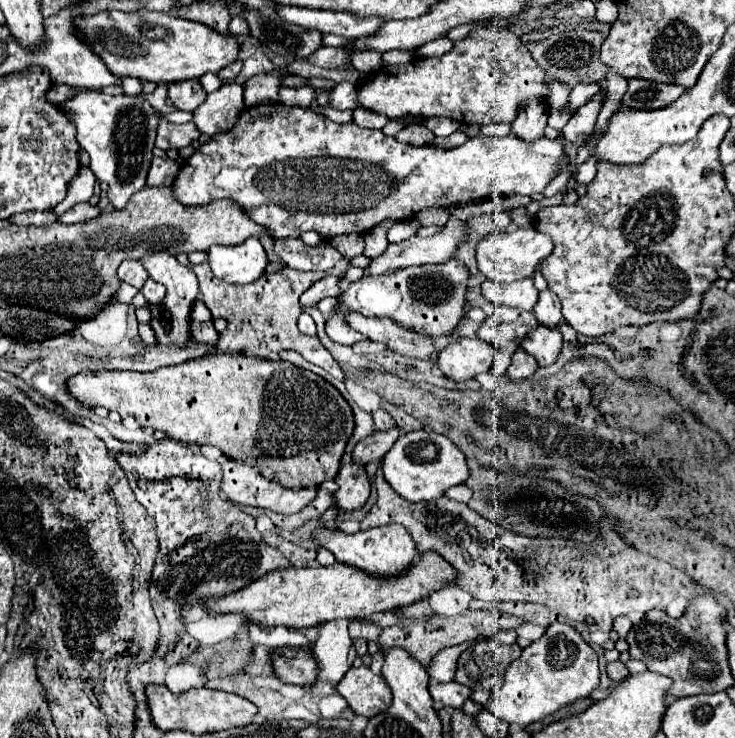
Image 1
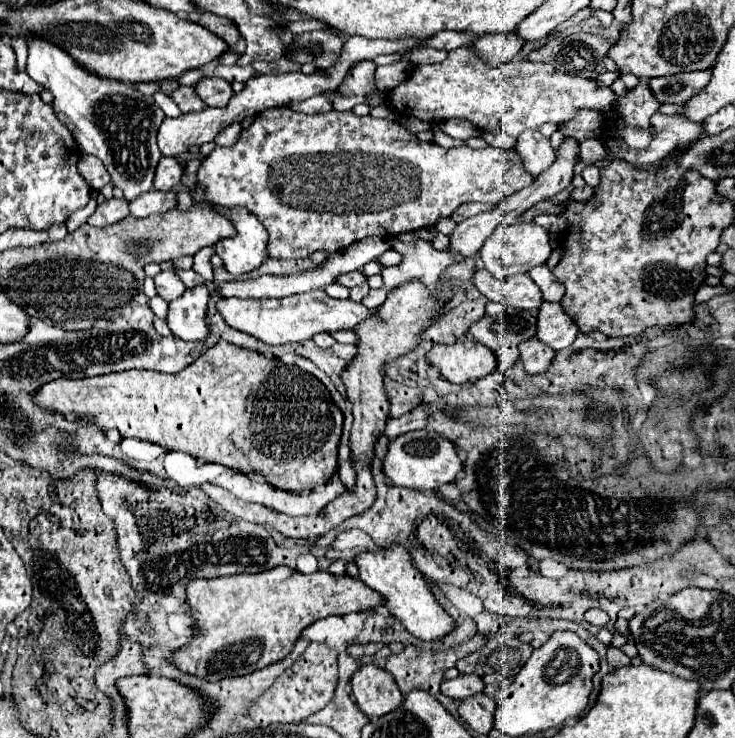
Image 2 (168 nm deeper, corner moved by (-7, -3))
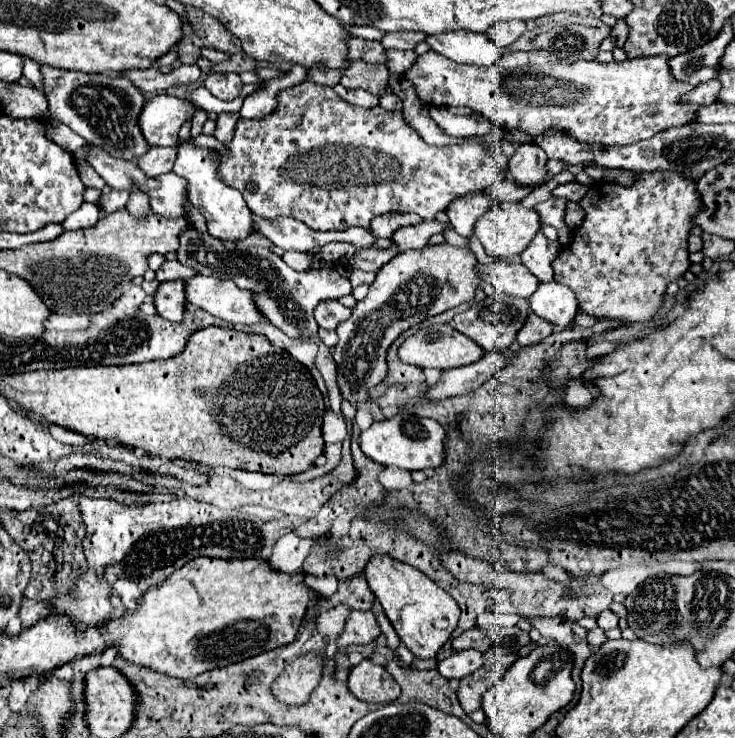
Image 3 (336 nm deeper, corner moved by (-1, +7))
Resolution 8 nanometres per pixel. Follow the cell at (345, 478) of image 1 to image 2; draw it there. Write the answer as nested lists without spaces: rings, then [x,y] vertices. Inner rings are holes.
[[[409,282],[401,288],[395,288],[387,294],[387,300],[383,302],[383,306],[377,310],[377,314],[365,322],[361,322],[361,326],[355,330],[357,336],[359,336],[359,352],[355,356],[355,360],[347,366],[347,370],[343,372],[343,382],[347,386],[347,398],[349,402],[353,404],[353,416],[355,416],[355,422],[353,422],[353,428],[351,428],[351,440],[349,440],[349,450],[351,450],[351,462],[357,464],[357,462],[363,462],[367,468],[371,468],[371,460],[375,456],[375,442],[377,438],[383,434],[385,430],[385,424],[387,424],[387,412],[389,412],[389,400],[385,396],[385,390],[383,390],[383,372],[381,372],[381,366],[383,362],[389,362],[389,360],[395,360],[397,356],[401,354],[407,354],[409,350],[413,350],[419,342],[419,336],[421,332],[431,326],[435,320],[435,312],[437,312],[437,290],[435,288],[425,288],[421,282]]]

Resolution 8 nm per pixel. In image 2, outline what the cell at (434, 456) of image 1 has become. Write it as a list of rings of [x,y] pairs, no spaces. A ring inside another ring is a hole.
[[[417,430],[407,432],[399,438],[395,438],[389,444],[389,452],[383,460],[383,472],[393,480],[399,488],[409,490],[433,490],[437,492],[441,486],[451,484],[457,480],[457,474],[463,470],[463,460],[455,448],[455,444],[437,432],[429,430]]]

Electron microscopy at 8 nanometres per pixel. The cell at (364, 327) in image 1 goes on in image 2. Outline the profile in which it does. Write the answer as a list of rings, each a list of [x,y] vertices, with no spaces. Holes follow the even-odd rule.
[[[309,290],[303,294],[287,298],[263,298],[263,300],[245,300],[245,298],[221,298],[217,310],[239,332],[251,334],[265,344],[287,344],[309,340],[319,332],[337,332],[337,330],[355,330],[365,318],[371,318],[373,312],[363,304],[351,300],[329,298],[323,290]]]

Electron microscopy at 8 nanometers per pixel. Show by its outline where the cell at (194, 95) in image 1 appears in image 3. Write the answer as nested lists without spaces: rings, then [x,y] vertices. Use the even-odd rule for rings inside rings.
[[[213,74],[205,80],[205,88],[219,100],[235,100],[241,94],[243,82],[239,74]]]

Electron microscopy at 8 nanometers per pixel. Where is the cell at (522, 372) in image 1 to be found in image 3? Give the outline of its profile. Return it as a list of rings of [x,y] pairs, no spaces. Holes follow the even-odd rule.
[[[529,312],[523,328],[517,332],[517,342],[519,342],[519,346],[531,346],[531,344],[537,344],[539,340],[543,340],[545,336],[553,334],[553,330],[555,330],[555,326],[551,322]]]

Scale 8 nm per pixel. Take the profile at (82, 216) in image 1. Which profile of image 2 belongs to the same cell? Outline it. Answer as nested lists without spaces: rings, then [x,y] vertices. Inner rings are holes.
[[[105,200],[103,204],[97,206],[93,216],[89,216],[87,224],[107,226],[107,224],[115,224],[123,220],[125,216],[129,216],[129,204],[125,200]]]

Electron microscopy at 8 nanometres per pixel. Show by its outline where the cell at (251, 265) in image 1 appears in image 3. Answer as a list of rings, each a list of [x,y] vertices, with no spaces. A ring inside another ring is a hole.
[[[179,140],[177,144],[177,160],[173,166],[173,172],[181,178],[187,180],[187,190],[189,190],[189,202],[201,212],[207,224],[207,232],[219,240],[243,240],[251,230],[253,230],[253,220],[251,220],[251,210],[247,208],[243,196],[239,190],[231,188],[219,178],[219,160],[217,160],[217,150],[215,148],[199,148],[193,144],[193,140]]]

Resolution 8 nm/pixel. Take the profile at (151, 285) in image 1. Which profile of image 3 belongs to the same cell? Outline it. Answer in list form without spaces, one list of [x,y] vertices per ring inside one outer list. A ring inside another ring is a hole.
[[[165,260],[165,264],[157,270],[157,280],[165,282],[165,280],[187,280],[191,276],[195,276],[197,272],[193,268],[187,268],[183,264],[179,264],[179,260]]]

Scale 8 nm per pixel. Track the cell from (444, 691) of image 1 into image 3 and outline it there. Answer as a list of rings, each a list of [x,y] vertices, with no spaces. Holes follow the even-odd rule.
[[[463,650],[463,652],[455,652],[455,654],[439,660],[437,670],[449,680],[453,680],[453,678],[461,680],[461,678],[469,676],[471,672],[479,670],[481,666],[483,666],[483,654],[481,652]]]

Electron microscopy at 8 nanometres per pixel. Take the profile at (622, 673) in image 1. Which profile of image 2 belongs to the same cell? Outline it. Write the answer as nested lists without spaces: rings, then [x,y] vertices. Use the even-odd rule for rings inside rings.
[[[609,648],[607,662],[609,662],[611,668],[623,668],[623,666],[629,666],[631,664],[631,660],[619,648]]]

